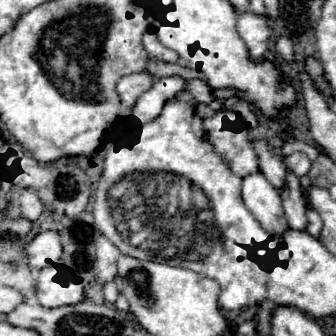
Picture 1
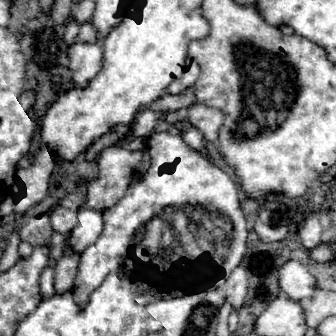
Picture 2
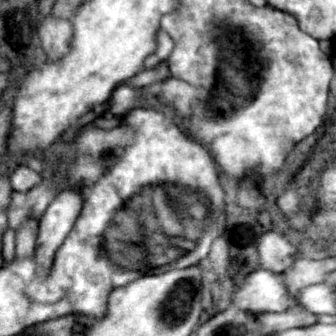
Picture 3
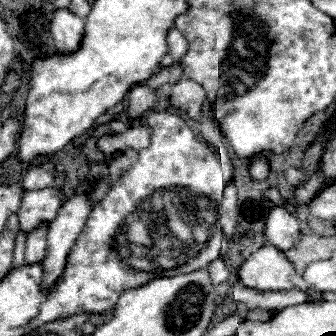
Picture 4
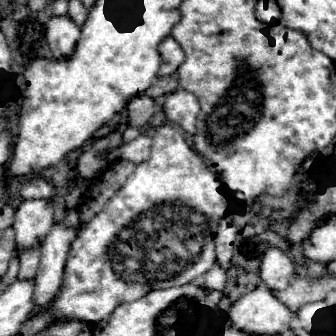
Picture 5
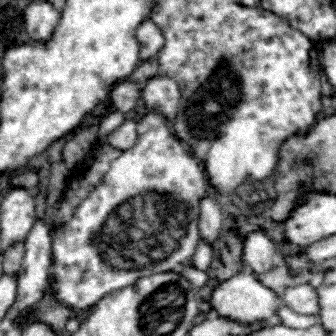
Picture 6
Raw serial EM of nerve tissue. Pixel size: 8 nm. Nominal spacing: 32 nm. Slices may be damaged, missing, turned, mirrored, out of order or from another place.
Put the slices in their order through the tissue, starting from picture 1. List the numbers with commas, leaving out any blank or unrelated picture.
1, 2, 3, 4, 5, 6

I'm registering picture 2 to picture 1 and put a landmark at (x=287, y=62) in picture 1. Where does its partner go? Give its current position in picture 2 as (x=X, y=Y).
(x=54, y=96)

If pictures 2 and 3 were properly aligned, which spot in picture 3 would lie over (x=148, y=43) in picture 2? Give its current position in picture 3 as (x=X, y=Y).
(x=120, y=20)

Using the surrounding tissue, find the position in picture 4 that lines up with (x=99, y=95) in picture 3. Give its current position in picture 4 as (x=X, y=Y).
(x=112, y=96)

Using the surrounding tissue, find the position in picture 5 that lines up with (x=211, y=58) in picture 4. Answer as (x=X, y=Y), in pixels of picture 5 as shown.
(x=208, y=70)

